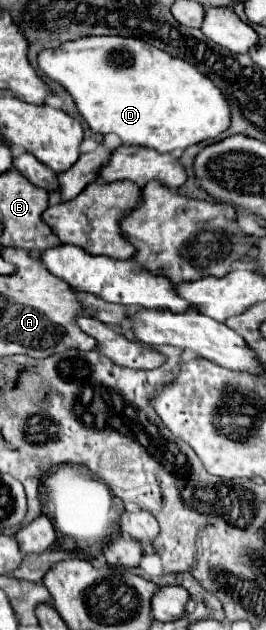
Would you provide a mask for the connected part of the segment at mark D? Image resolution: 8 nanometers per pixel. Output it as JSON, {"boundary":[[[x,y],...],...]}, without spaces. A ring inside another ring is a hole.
{"boundary":[[[84,36],[64,42],[58,48],[42,50],[38,54],[38,68],[72,96],[76,110],[88,122],[92,132],[114,132],[120,136],[122,144],[144,146],[158,152],[184,150],[192,144],[216,138],[230,122],[228,102],[212,80],[204,78],[192,64],[158,50],[140,38]]]}

